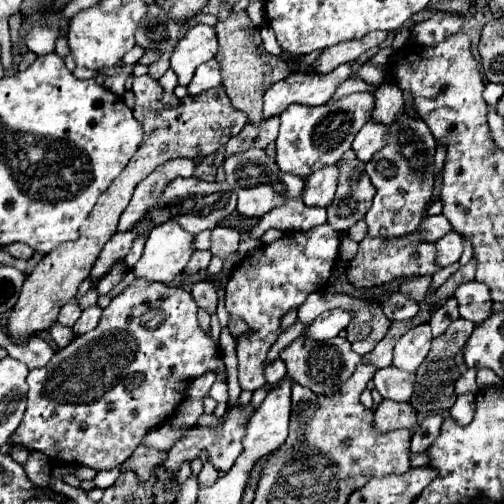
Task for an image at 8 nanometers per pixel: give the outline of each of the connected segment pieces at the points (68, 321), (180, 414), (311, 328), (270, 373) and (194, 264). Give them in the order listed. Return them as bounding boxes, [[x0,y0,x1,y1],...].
[[58,300,82,328],[170,400,202,428],[306,310,350,342],[264,358,286,384],[186,250,210,274]]

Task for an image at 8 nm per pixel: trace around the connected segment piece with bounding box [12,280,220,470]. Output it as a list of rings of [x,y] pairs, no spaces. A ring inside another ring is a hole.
[[[134,280],[110,302],[94,330],[76,336],[46,366],[30,370],[26,378],[30,386],[28,408],[12,442],[68,464],[82,464],[96,470],[120,466],[130,458],[148,430],[166,422],[176,412],[190,380],[218,368],[220,352],[214,340],[200,330],[196,314],[198,306],[188,290],[162,282]]]

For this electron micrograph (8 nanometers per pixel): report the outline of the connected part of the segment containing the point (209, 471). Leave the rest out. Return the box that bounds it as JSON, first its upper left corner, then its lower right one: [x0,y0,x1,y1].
[198,461,219,486]

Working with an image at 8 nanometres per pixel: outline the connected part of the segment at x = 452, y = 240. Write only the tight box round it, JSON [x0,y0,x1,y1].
[434,230,462,268]

